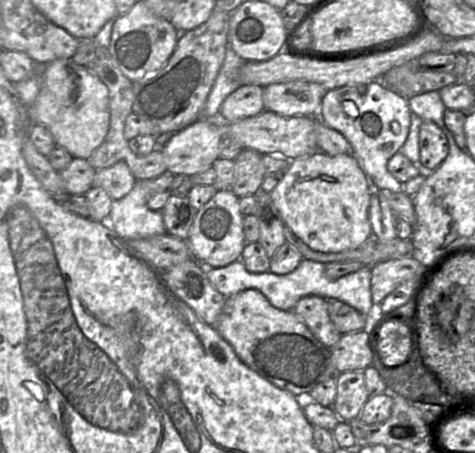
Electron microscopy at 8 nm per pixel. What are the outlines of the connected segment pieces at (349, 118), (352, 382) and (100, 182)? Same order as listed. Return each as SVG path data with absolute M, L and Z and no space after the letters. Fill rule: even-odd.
M379 80L327 90L318 110L318 118L349 142L372 189L394 193L402 192L402 184L387 170L387 162L407 138L410 114L408 99L386 89Z
M363 370L347 371L337 375L336 397L332 408L341 421L349 422L359 417L368 399Z
M119 161L107 168L97 169L93 180L93 186L102 187L113 200L127 195L135 183L136 178L124 161Z

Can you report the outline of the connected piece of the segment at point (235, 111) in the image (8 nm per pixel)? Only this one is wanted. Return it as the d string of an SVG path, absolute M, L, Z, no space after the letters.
M242 85L229 94L219 110L219 119L232 123L239 119L255 116L264 110L263 87Z

